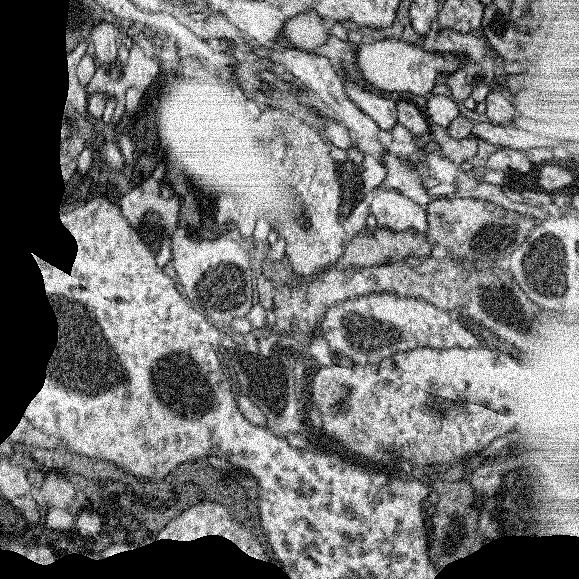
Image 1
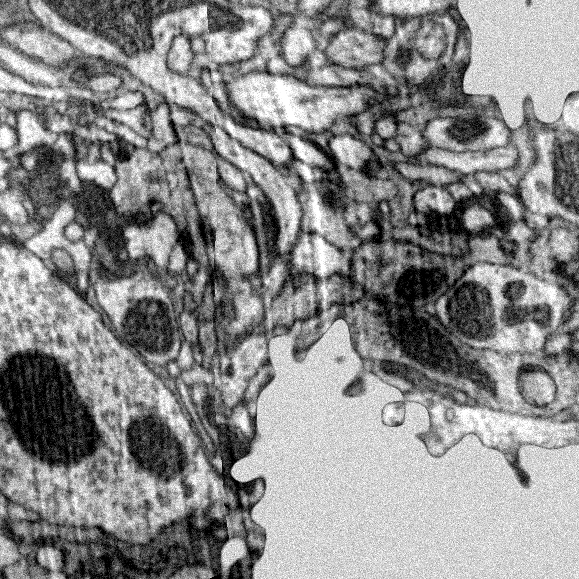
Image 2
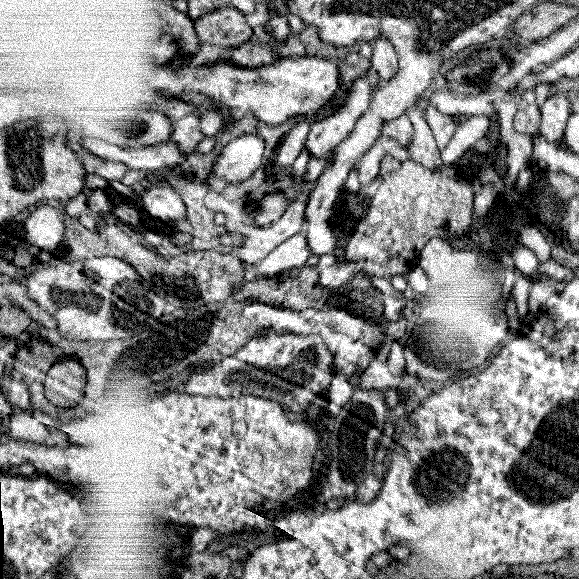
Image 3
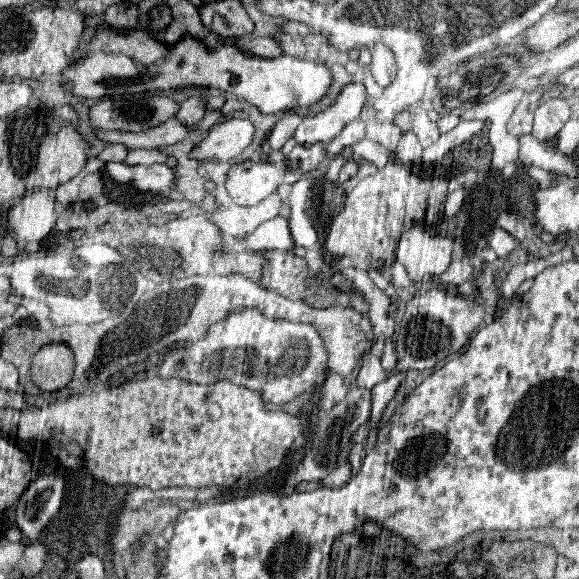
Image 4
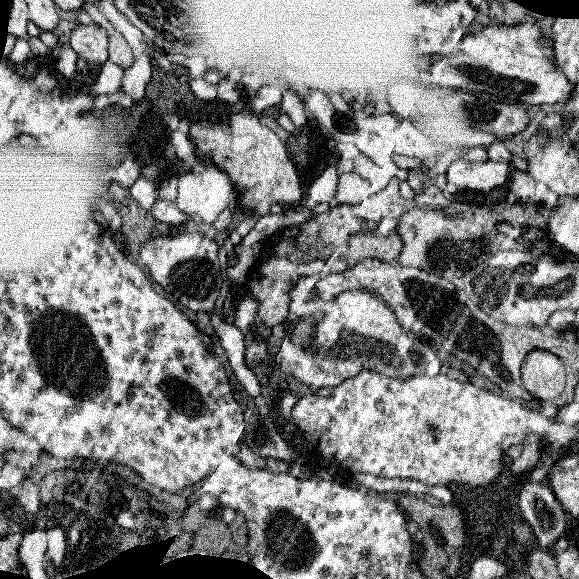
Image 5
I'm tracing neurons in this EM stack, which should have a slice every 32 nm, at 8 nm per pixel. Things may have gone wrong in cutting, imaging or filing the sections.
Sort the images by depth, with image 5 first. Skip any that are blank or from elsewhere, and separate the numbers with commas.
5, 4, 3, 2, 1

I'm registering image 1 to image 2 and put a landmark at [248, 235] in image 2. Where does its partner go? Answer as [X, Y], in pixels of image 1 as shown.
[332, 183]

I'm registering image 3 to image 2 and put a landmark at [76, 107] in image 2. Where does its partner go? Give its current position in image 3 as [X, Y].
[503, 105]

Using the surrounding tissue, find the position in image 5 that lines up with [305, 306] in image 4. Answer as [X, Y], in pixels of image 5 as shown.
[315, 260]

